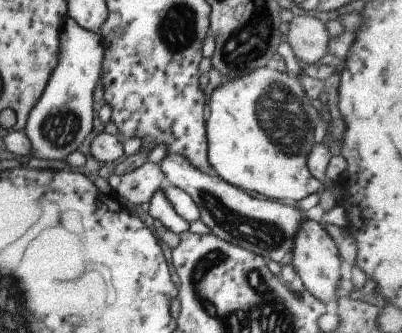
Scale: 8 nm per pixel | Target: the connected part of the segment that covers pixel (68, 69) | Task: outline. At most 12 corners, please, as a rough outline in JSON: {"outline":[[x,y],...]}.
{"outline":[[70,16],[23,129],[63,161],[92,132],[104,45]]}

